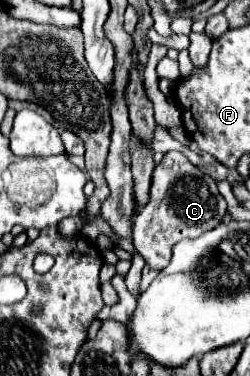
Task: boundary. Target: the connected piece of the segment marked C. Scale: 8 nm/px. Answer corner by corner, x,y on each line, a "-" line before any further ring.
166,152
152,172
150,200
134,220
132,240
144,262
154,270
164,269
170,262
172,246
184,238
196,238
220,224
226,214
226,200
218,192
216,182
200,172
182,152

